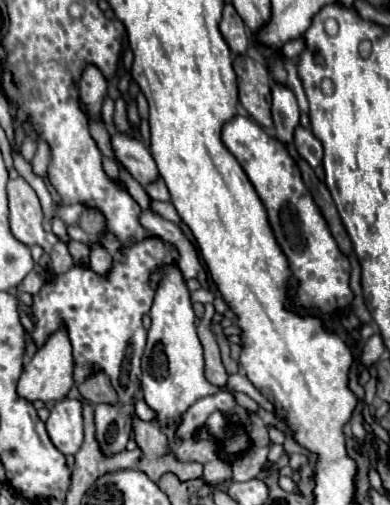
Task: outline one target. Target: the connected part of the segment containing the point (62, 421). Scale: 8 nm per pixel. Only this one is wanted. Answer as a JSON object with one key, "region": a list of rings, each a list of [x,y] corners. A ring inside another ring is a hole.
{"region":[[[61,398],[49,410],[49,418],[45,422],[47,434],[53,446],[69,456],[81,448],[83,442],[83,404],[81,400]]]}

